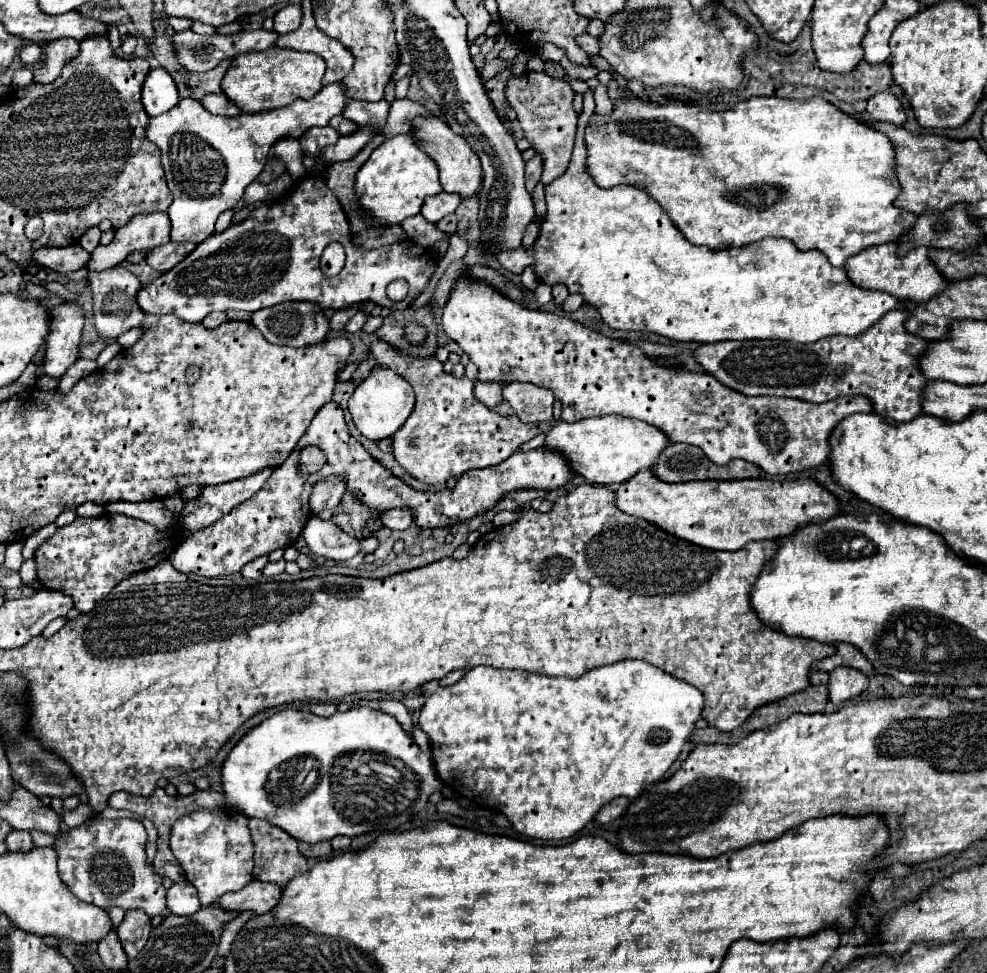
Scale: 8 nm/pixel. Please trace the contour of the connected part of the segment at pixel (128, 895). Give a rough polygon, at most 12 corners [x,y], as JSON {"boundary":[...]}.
{"boundary":[[137,819],[55,839],[61,881],[101,909],[167,913]]}

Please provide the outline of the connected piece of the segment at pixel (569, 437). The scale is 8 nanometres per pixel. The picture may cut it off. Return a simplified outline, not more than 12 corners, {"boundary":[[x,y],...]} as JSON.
{"boundary":[[619,415],[559,421],[559,449],[589,483],[625,483],[669,437]]}

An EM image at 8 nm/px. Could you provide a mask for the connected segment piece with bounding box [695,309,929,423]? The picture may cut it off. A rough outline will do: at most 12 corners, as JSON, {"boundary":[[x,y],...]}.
{"boundary":[[909,311],[815,343],[719,341],[695,359],[743,395],[865,395],[907,423],[929,385]]}

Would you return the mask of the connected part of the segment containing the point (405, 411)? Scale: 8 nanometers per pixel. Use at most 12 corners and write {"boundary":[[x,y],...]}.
{"boundary":[[391,369],[371,373],[349,399],[355,427],[393,437],[415,407]]}

